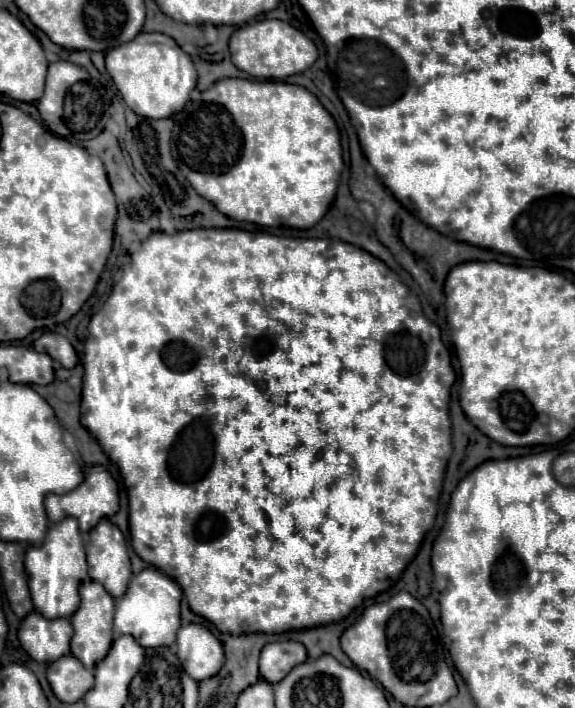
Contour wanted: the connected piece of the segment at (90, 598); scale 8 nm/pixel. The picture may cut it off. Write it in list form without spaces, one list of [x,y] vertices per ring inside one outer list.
[[[91,579],[81,583],[79,593],[81,593],[81,607],[71,617],[71,625],[75,629],[71,639],[71,653],[79,657],[79,661],[89,671],[93,671],[97,661],[101,661],[107,655],[107,649],[111,647],[113,641],[113,597],[103,589],[103,585]]]

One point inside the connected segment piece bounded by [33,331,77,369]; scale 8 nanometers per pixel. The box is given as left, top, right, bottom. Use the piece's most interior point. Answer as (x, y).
(53, 344)

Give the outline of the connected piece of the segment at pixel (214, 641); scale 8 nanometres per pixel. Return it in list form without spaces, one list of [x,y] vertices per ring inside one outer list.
[[[189,623],[179,629],[177,657],[185,673],[195,681],[213,677],[225,661],[221,641],[199,623]]]

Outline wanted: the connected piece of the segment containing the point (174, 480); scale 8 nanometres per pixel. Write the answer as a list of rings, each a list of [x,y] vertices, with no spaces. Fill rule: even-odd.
[[[193,229],[193,231],[179,231],[175,235],[167,233],[153,233],[147,237],[141,247],[131,255],[131,265],[123,273],[121,281],[113,285],[113,291],[109,299],[105,301],[103,309],[91,319],[89,323],[89,335],[84,345],[82,356],[84,368],[81,399],[81,423],[85,429],[93,433],[93,437],[99,441],[101,449],[109,455],[109,459],[119,467],[123,483],[127,487],[129,495],[129,529],[133,539],[133,549],[137,555],[147,561],[149,565],[157,567],[159,571],[173,577],[179,587],[183,589],[189,607],[209,619],[217,625],[223,633],[283,633],[291,629],[309,629],[319,625],[329,625],[343,621],[355,607],[359,607],[365,599],[371,599],[383,591],[387,591],[403,573],[407,563],[415,557],[425,533],[431,529],[435,515],[437,515],[437,501],[443,485],[443,473],[447,467],[447,461],[451,457],[451,421],[449,421],[449,389],[455,381],[453,377],[453,365],[451,355],[447,347],[441,341],[441,331],[435,323],[427,321],[421,311],[421,303],[417,295],[409,291],[403,282],[377,257],[367,253],[365,249],[359,249],[345,241],[335,239],[291,239],[273,235],[268,232],[258,231],[247,233],[239,229]],[[433,385],[437,387],[435,395],[431,393]]]

